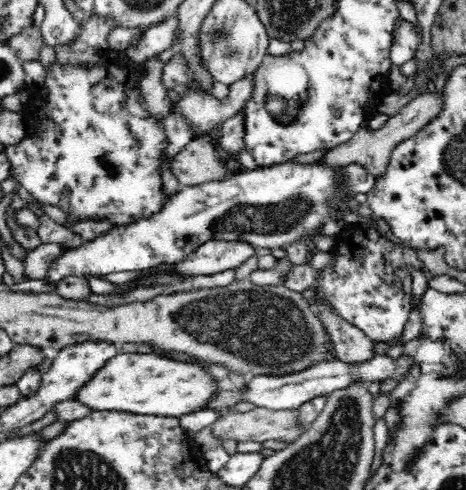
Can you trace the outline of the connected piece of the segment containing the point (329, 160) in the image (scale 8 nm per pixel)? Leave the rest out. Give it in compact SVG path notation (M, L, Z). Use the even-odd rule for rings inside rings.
M431 86L430 89L423 92L423 95L417 96L403 106L394 116L388 117L380 129L362 127L362 130L358 130L348 142L343 142L341 145L325 150L315 162L324 164L326 167L346 166L354 162L366 168L375 177L380 176L386 170L386 164L390 160L390 154L392 154L394 146L403 140L412 138L418 130L424 128L440 112L441 108L441 90L438 87Z

